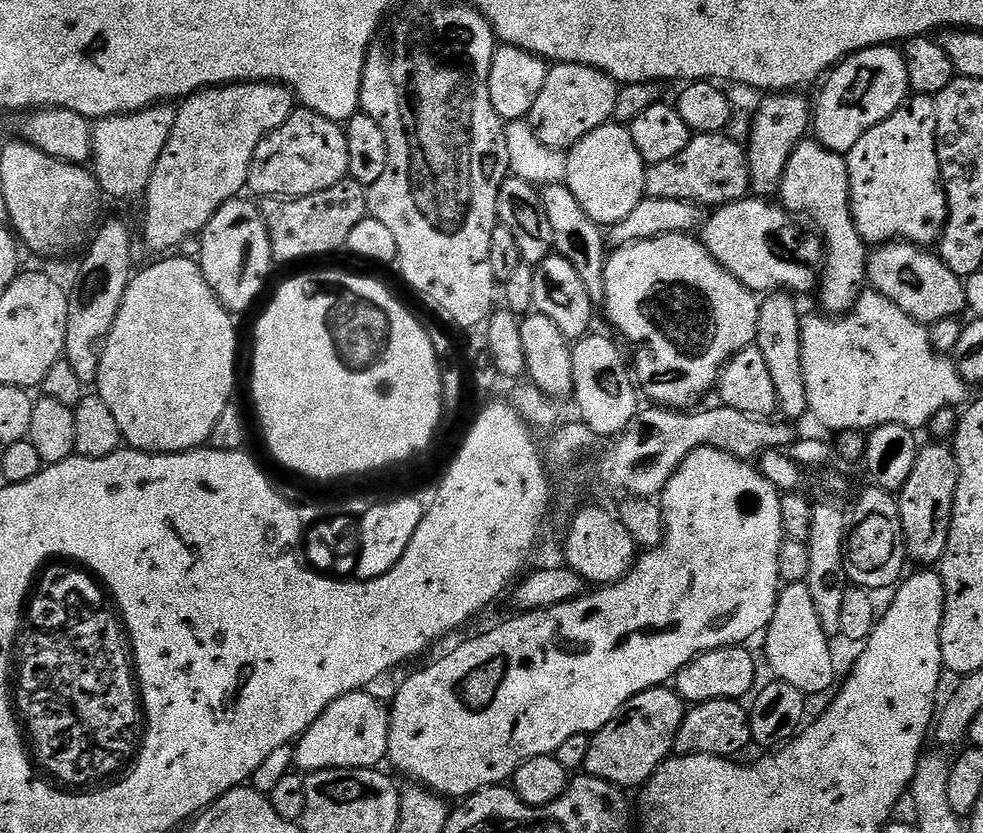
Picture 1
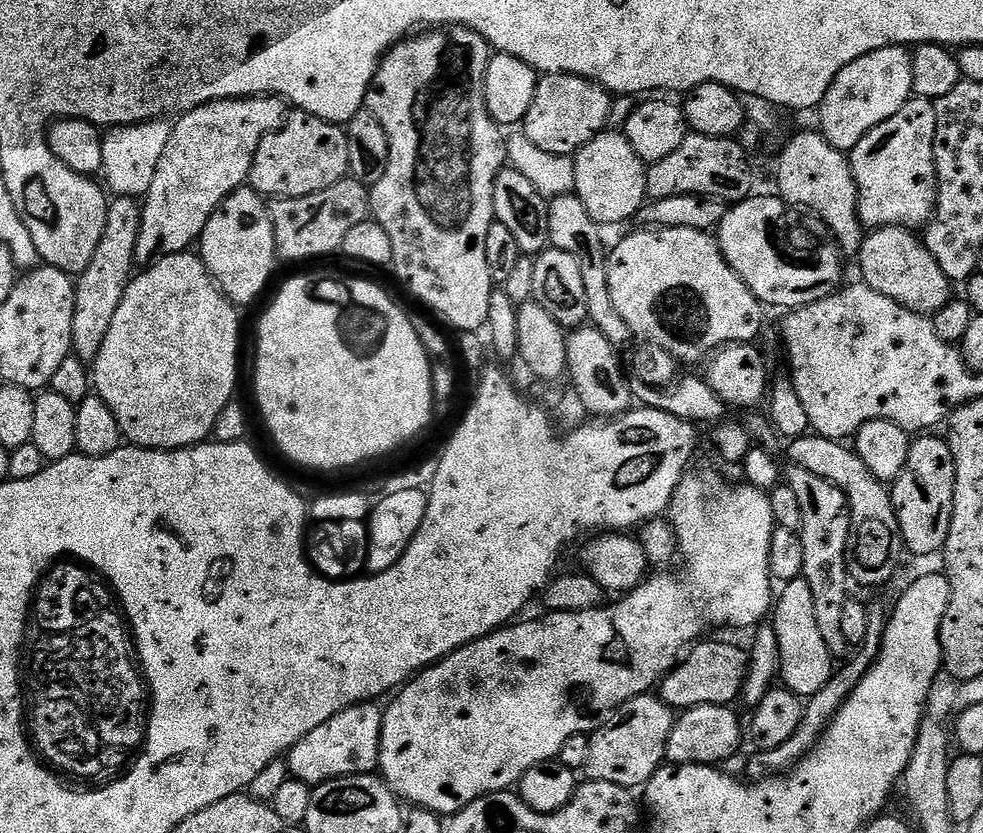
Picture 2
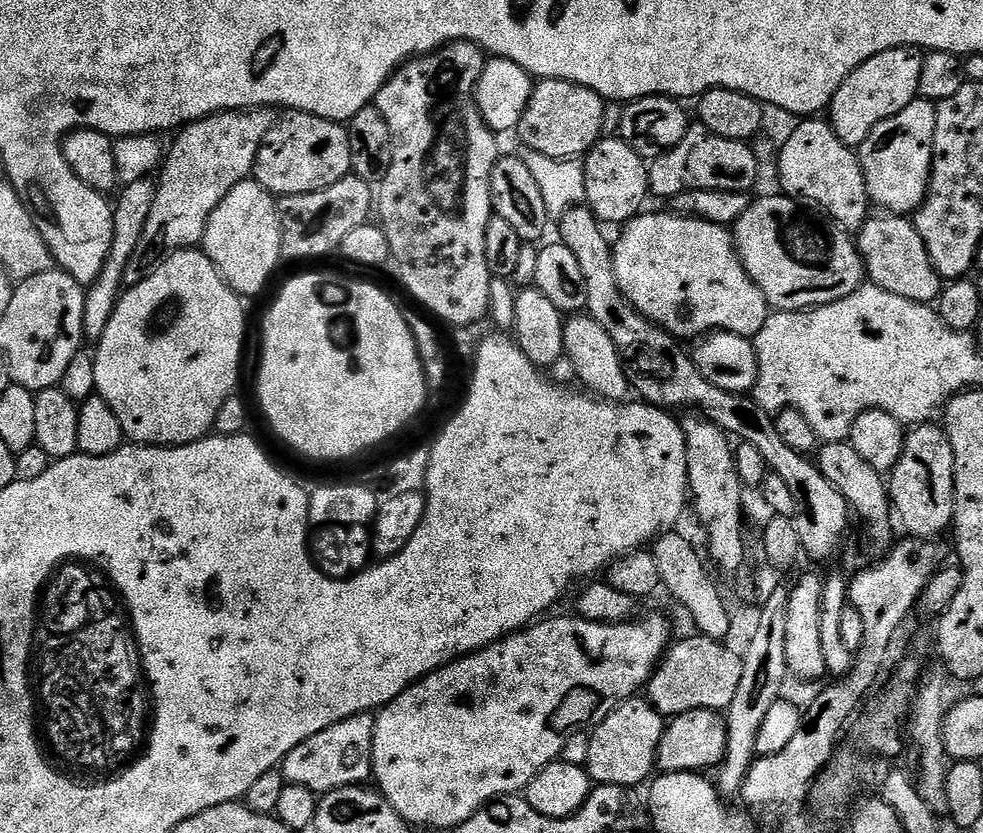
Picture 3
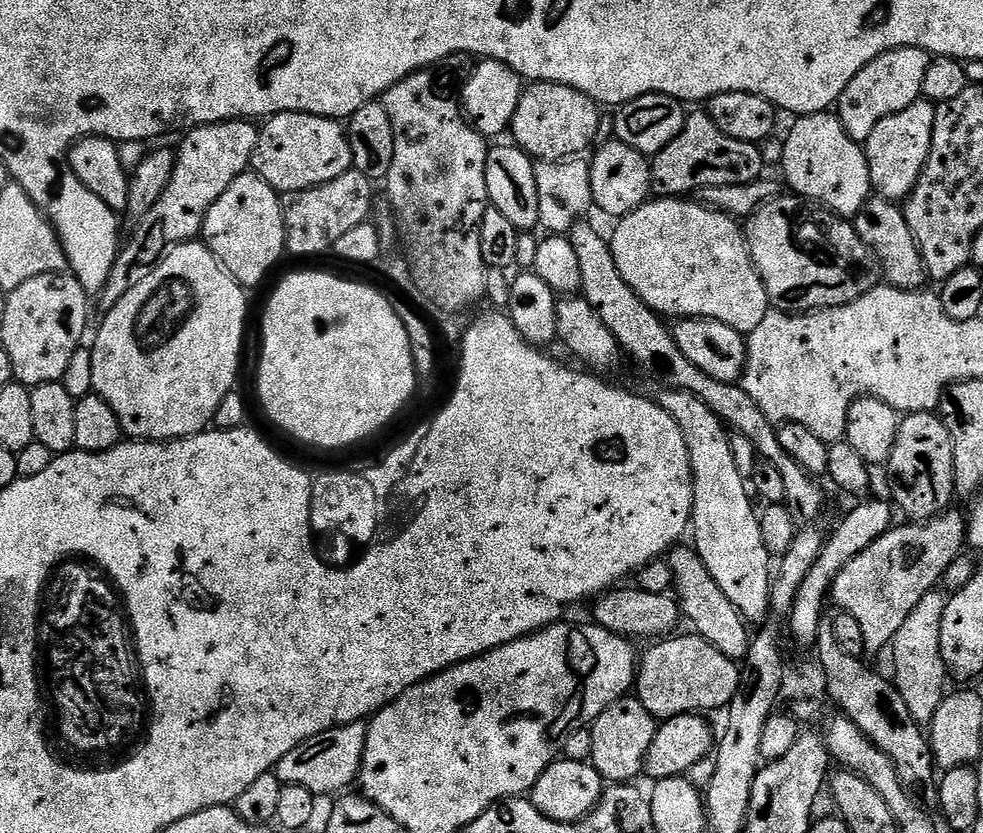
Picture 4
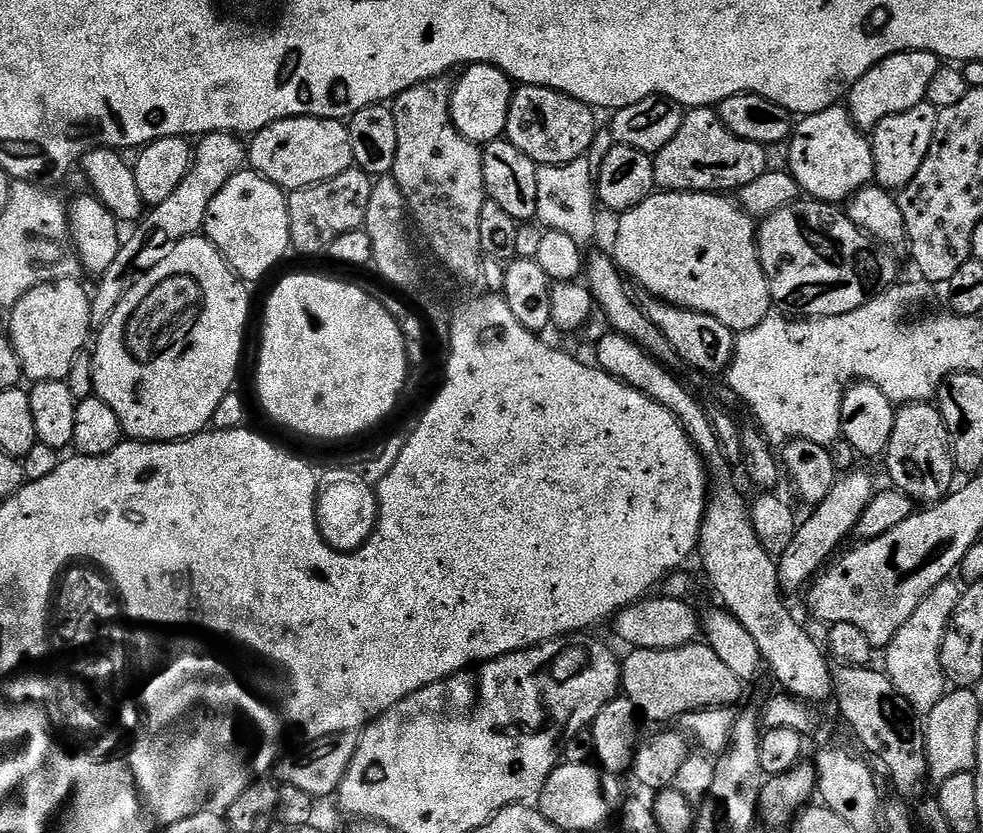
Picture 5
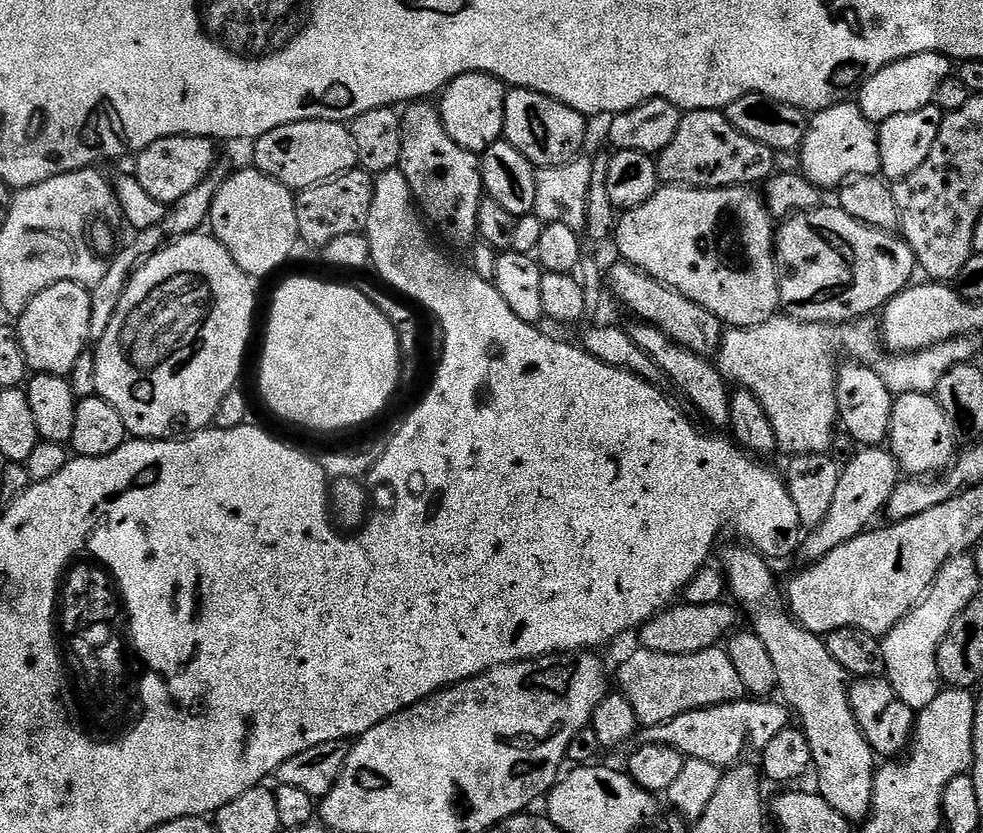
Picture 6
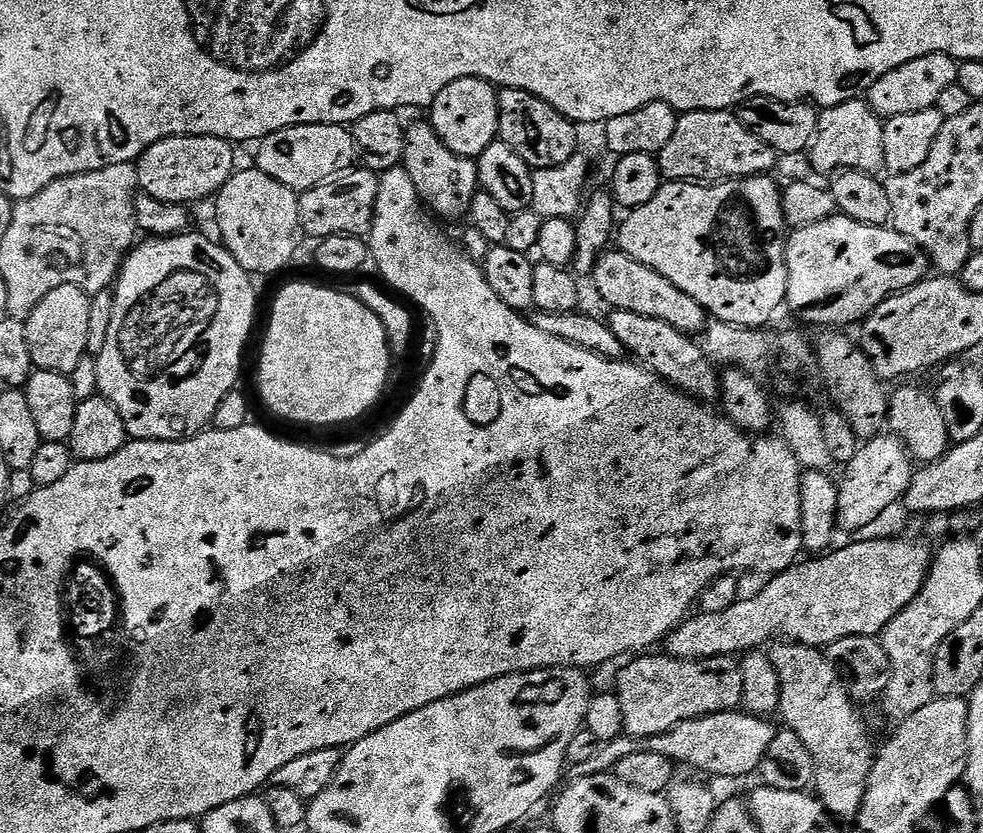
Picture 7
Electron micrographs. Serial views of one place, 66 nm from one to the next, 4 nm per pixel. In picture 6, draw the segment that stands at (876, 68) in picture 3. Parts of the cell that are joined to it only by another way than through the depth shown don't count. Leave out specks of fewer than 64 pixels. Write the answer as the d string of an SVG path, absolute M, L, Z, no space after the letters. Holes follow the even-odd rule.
M939 52L914 54L910 58L888 64L859 85L858 103L862 114L874 126L878 126L886 118L894 118L894 114L910 114L914 110L922 110L932 103L934 90L938 90L938 86L942 86L942 82L949 79L953 72L953 61L941 56Z

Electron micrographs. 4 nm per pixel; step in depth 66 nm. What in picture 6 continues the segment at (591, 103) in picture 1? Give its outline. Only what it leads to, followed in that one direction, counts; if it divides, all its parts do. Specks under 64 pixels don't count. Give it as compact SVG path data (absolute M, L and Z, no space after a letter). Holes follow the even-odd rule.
M509 87L504 94L504 135L518 154L522 154L536 168L553 168L569 164L585 151L586 117L578 110L529 88Z

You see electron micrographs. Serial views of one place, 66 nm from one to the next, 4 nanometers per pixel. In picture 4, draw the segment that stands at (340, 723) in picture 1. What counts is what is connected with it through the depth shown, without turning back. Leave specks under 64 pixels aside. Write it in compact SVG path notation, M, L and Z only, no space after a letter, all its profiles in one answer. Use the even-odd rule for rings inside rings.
M367 723L347 724L337 726L294 746L286 758L282 758L275 766L276 777L280 783L293 784L294 786L306 786L316 797L324 798L331 792L343 793L357 783L360 767L362 766L362 754L366 750Z

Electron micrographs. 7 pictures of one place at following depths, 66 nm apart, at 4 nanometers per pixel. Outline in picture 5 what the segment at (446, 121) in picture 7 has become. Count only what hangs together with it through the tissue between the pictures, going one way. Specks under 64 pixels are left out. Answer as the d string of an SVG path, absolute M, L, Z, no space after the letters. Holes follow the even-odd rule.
M470 64L460 74L456 89L450 92L452 125L459 130L462 138L477 146L501 139L506 133L506 122L510 114L513 81L508 79L501 68L495 68L493 64Z

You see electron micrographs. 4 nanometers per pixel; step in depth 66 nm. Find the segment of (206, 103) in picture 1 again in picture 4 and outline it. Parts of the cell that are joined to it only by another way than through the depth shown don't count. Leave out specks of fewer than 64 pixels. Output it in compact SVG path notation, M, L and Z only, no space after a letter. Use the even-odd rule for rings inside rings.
M227 120L193 128L181 139L185 140L181 142L180 148L175 149L174 174L166 190L162 190L162 198L158 198L158 202L154 202L154 210L146 213L137 223L140 225L136 233L129 240L127 237L116 257L116 265L110 270L106 286L98 293L101 309L105 313L114 310L114 306L152 272L164 259L168 249L195 241L203 233L204 219L210 206L214 206L214 202L226 194L234 178L249 171L259 137L260 128L253 121Z

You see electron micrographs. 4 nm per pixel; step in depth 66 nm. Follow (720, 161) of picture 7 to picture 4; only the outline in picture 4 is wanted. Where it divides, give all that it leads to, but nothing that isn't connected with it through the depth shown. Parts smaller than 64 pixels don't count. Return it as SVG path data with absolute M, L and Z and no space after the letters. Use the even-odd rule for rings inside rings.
M704 110L693 116L692 113L685 115L678 138L674 138L670 146L666 146L654 157L651 166L652 192L660 198L684 198L689 194L699 194L702 189L710 186L738 186L754 182L761 179L766 168L757 145L730 138L730 134L722 134L722 130L714 126Z

